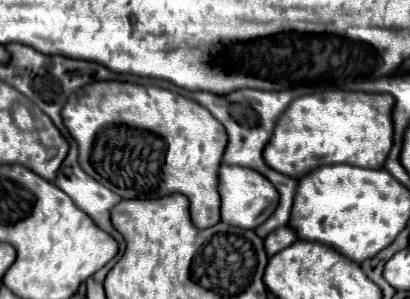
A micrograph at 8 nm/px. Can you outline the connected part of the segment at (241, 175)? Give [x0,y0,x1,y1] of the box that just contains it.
[220,164,280,230]

